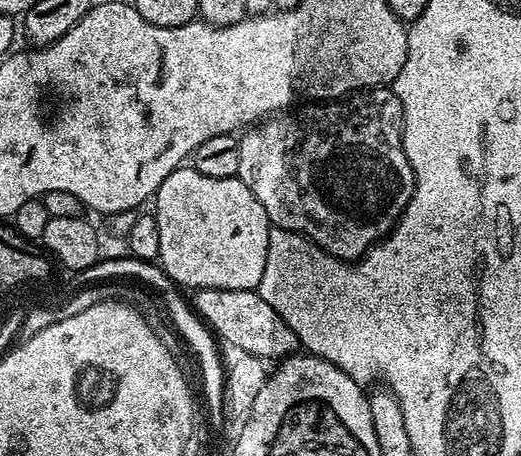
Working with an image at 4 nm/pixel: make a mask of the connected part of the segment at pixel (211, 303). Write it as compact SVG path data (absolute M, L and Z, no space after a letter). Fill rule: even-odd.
M197 289L194 297L194 308L201 320L232 349L241 349L263 359L283 359L301 348L300 340L286 319L282 319L256 289Z

